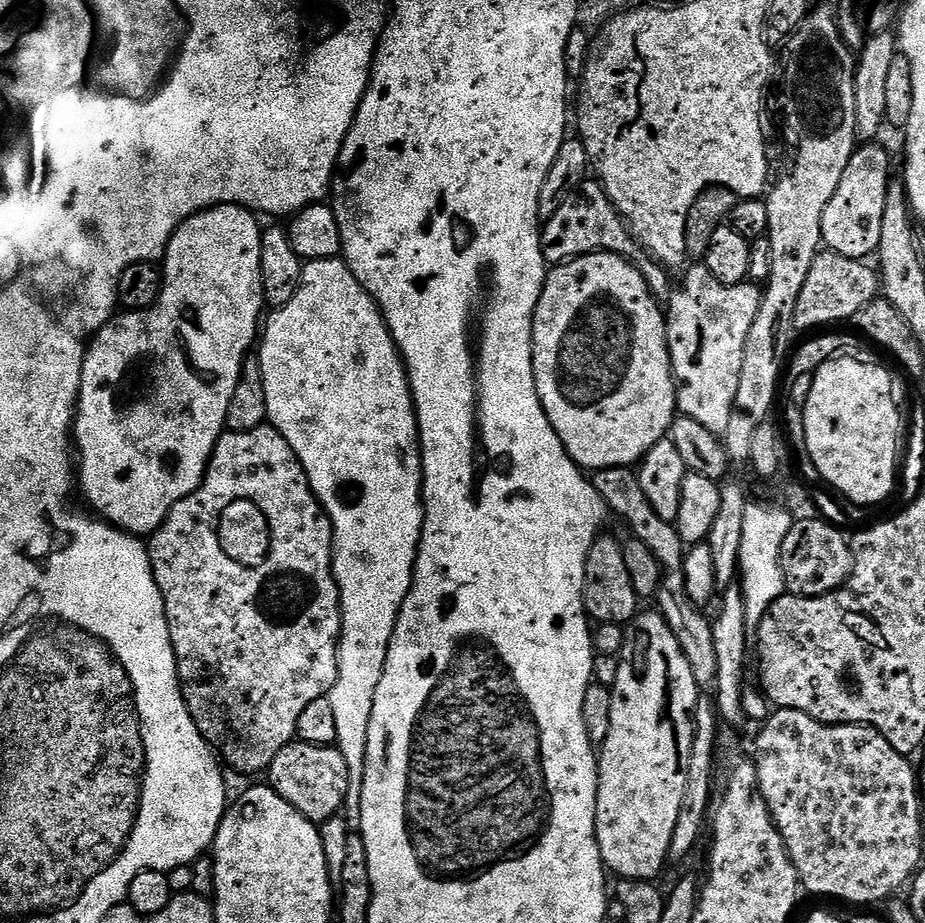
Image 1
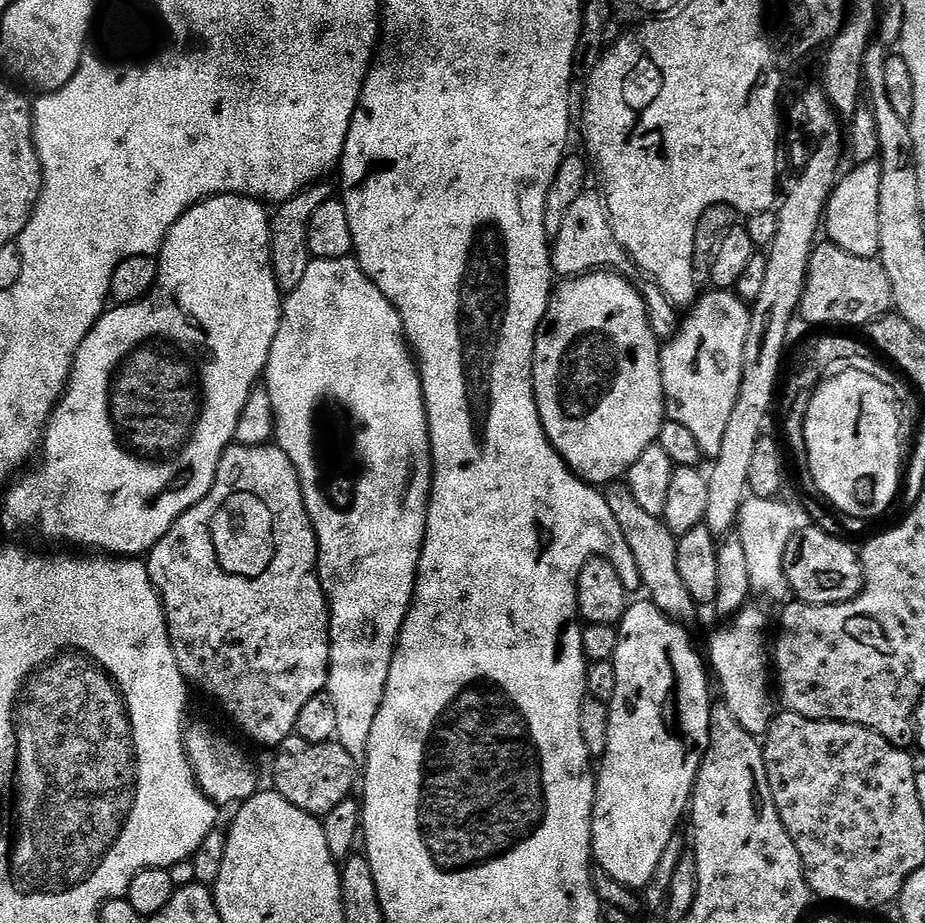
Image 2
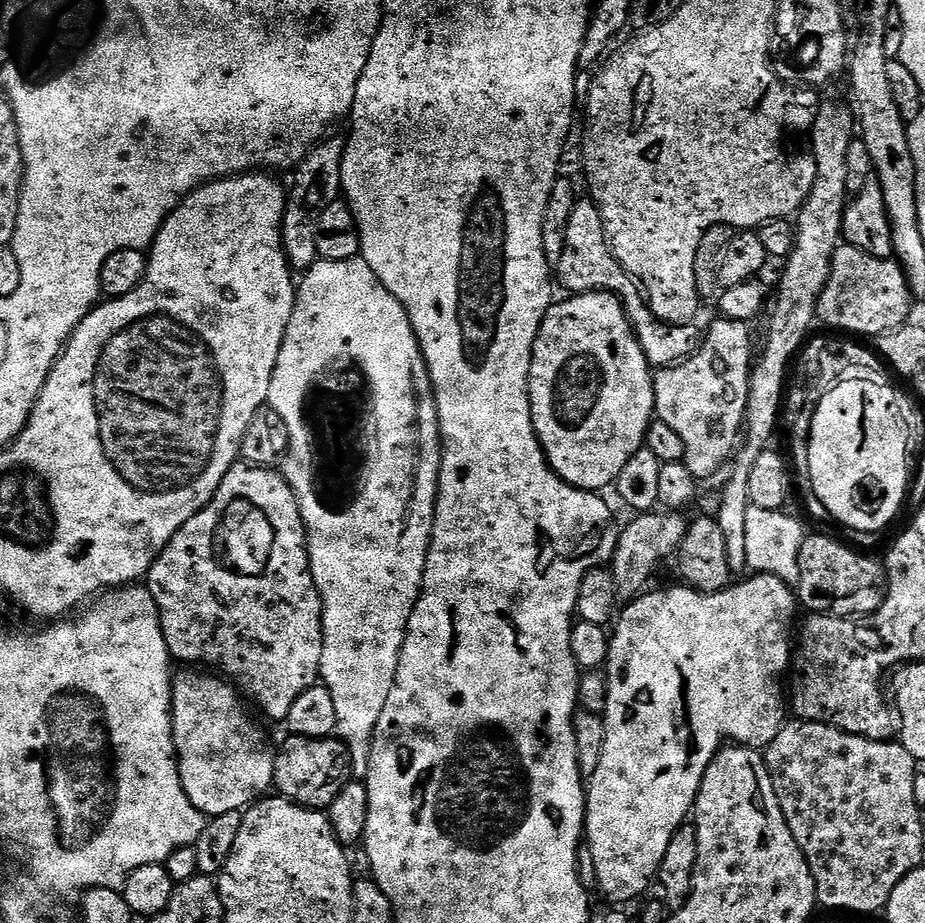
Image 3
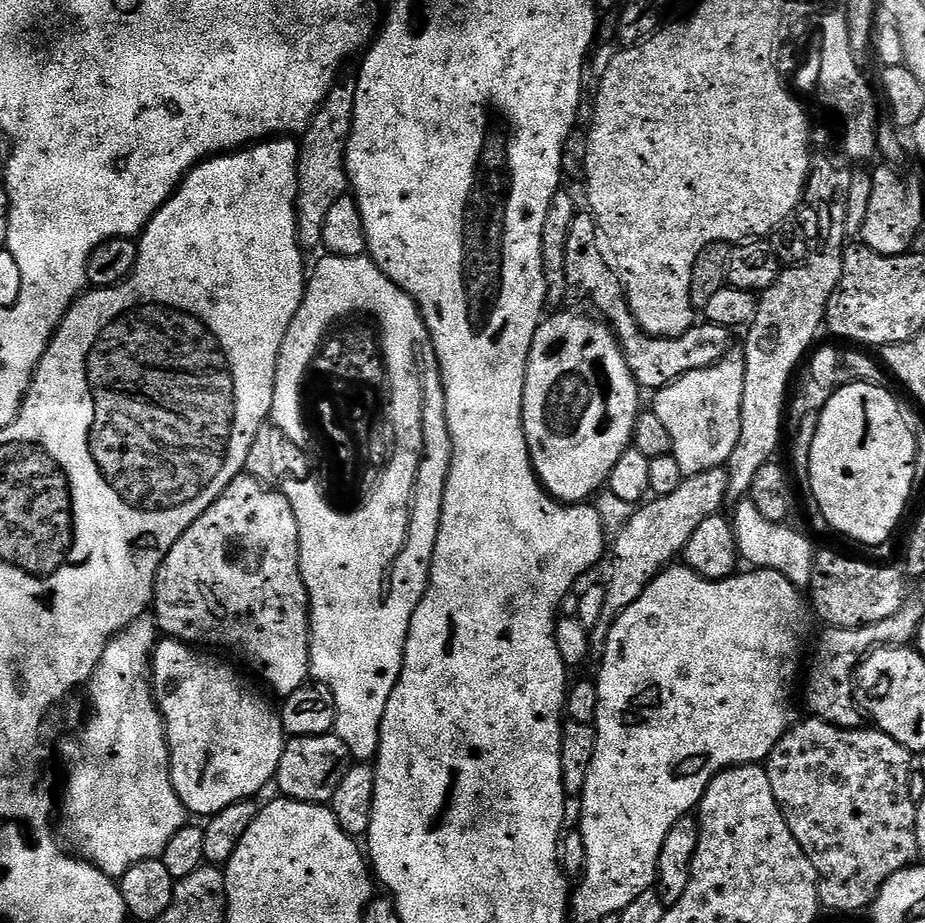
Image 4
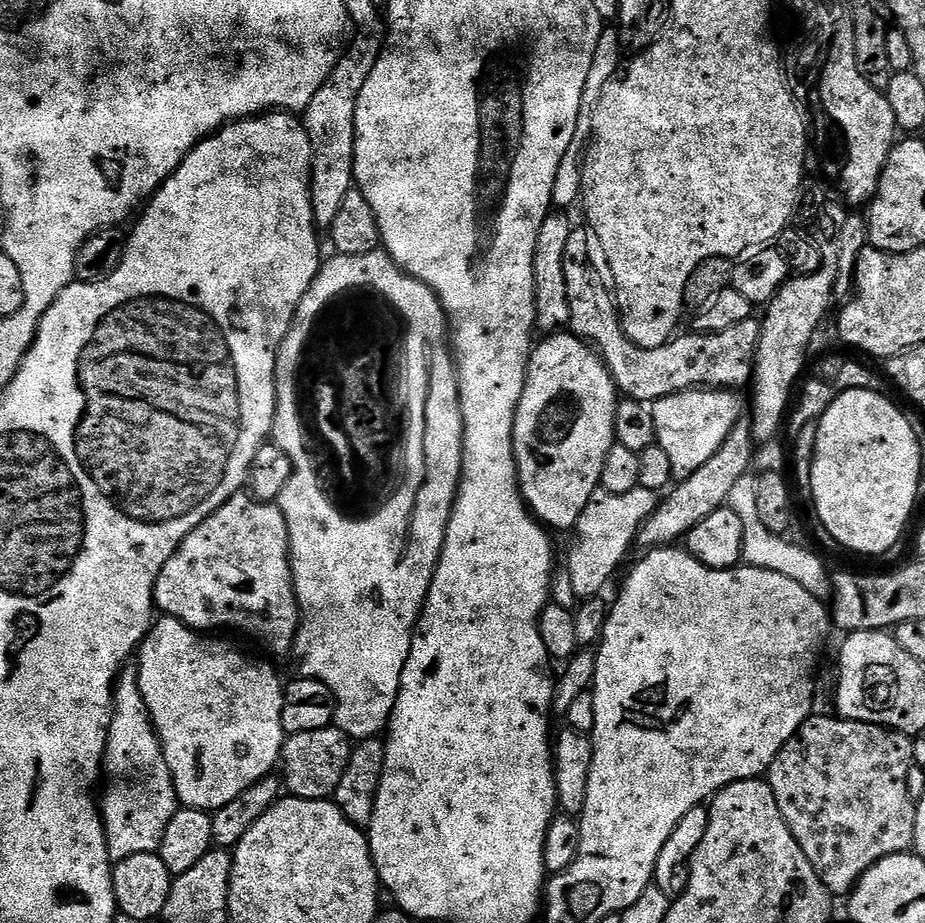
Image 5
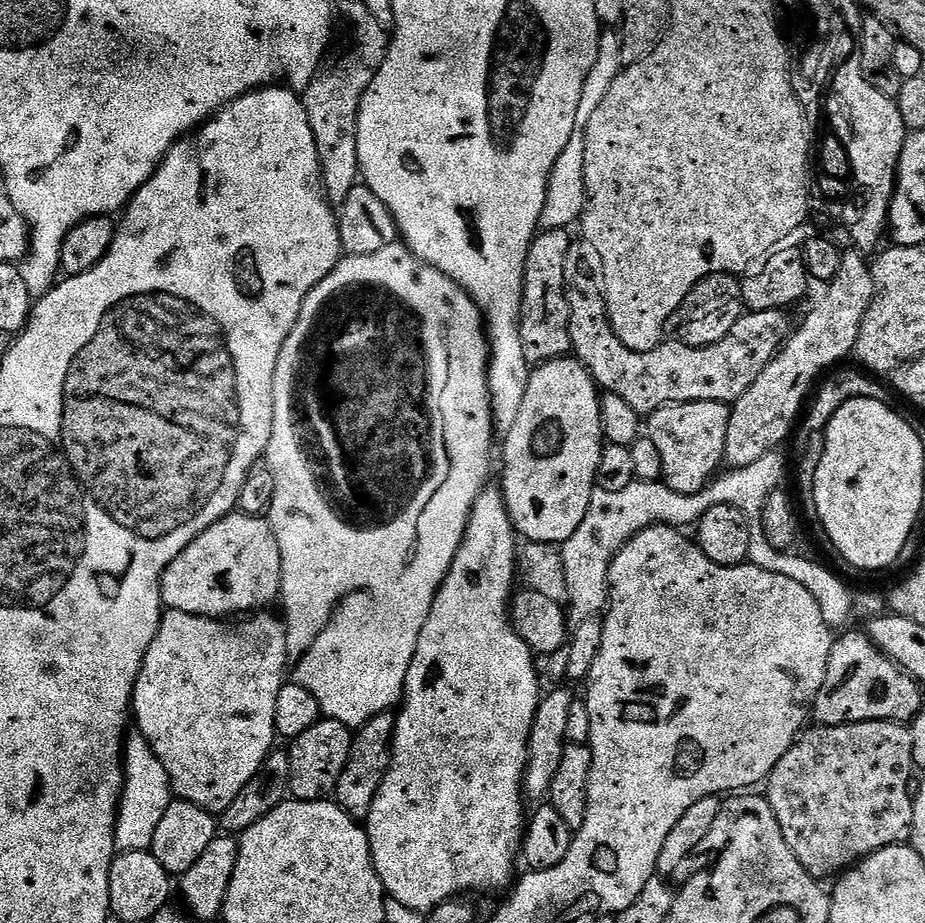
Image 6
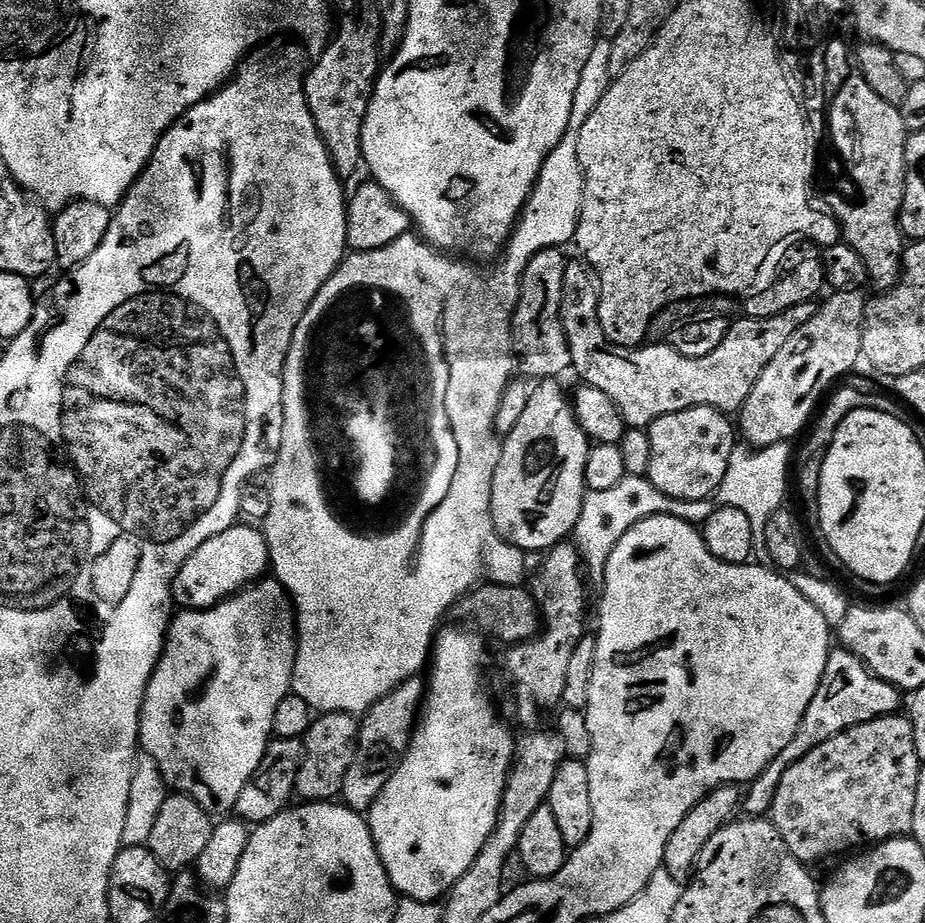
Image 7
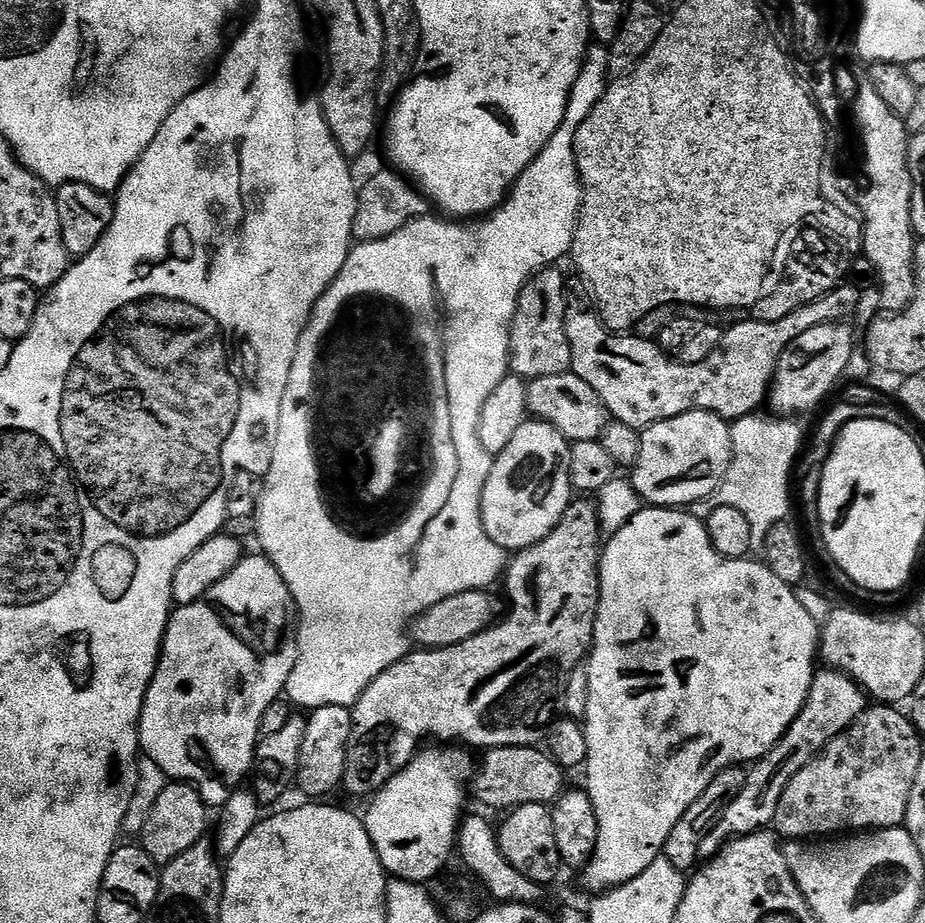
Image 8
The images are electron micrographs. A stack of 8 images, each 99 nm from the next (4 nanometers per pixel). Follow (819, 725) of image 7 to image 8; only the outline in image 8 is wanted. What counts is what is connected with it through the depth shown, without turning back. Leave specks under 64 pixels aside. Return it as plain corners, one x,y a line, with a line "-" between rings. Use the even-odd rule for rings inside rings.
835,670
817,671
812,679
810,694
794,722
786,730
786,734
760,760
755,761
747,769
746,786
742,786
742,794
726,806
716,829
702,842
700,855
711,858
737,836
749,836
751,832
765,831
775,821
778,810
778,798
782,798
782,790
835,736
855,724
869,707
870,700
863,688
860,688
845,672

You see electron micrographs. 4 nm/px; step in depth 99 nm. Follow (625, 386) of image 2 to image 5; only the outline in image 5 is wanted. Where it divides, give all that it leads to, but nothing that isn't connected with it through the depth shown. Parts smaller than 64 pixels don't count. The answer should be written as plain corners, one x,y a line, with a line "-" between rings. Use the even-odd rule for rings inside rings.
561,330
545,335
544,341
533,347
528,358
528,377
518,402
514,418
512,441
516,455
516,476
520,479
520,492
532,515
549,529
575,529
590,494
600,488
602,466
606,454
616,444
616,406
618,389
603,360
589,345
571,331

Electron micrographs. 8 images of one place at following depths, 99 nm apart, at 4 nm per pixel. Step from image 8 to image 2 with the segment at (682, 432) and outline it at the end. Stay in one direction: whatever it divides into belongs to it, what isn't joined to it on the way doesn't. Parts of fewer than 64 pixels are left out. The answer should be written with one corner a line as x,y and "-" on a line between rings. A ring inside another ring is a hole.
728,290
711,291
705,296
703,293
687,309
676,335
660,350
667,419
682,422
694,434
694,442
698,442
704,458
715,458
722,450
722,436
742,386
746,338
752,321
749,305
739,296

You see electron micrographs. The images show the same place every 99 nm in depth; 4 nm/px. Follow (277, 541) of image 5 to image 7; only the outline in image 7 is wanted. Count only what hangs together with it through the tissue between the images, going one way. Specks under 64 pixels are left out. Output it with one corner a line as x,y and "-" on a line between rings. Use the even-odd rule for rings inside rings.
240,522
202,542
202,546
198,546
198,550
186,558
182,570
178,570
172,583
172,598
184,610
213,608
229,596
236,595
241,588
255,584
269,568
268,540
263,531
259,527

